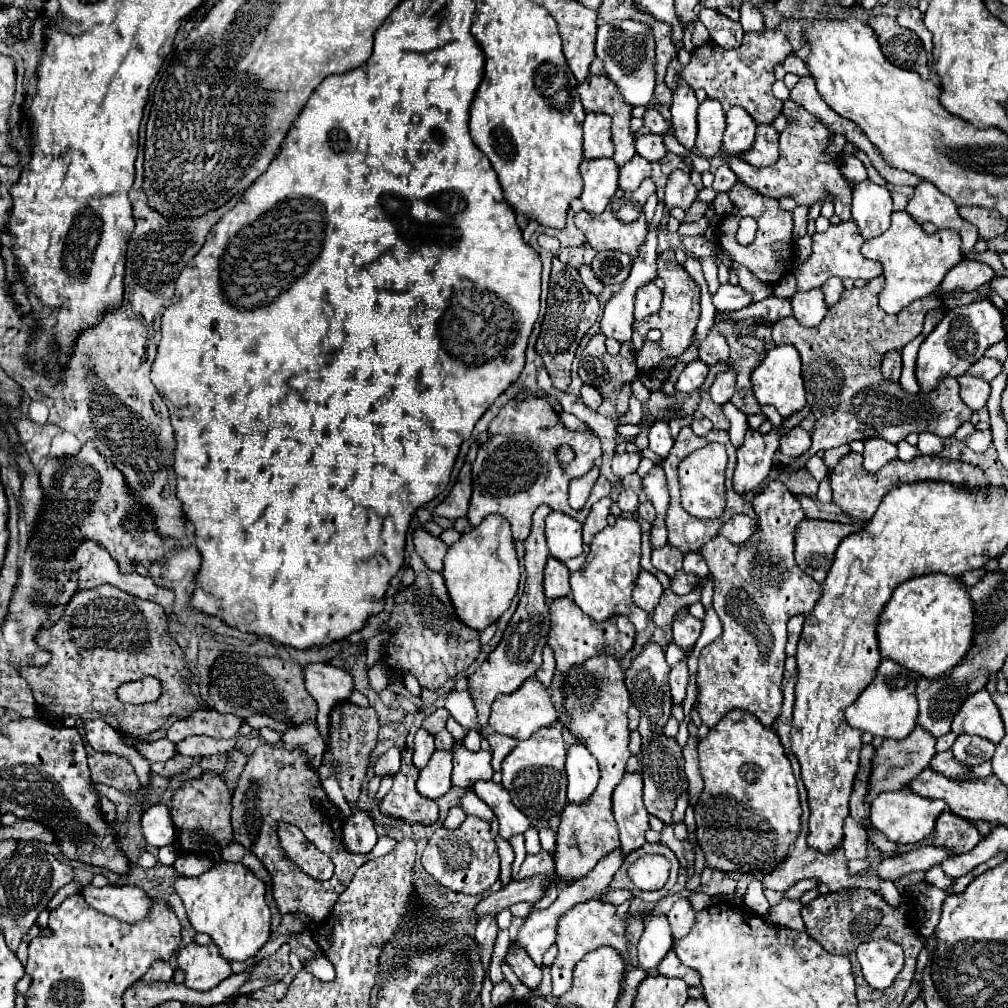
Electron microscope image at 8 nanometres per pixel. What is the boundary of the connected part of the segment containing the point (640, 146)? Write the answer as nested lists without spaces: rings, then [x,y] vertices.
[[[655,133],[635,135],[633,145],[635,145],[635,151],[637,151],[641,157],[645,157],[647,161],[651,161],[651,163],[653,163],[653,161],[663,159],[663,157],[665,157],[665,153],[667,153],[667,149],[665,149],[665,145],[663,145],[661,135],[655,135]]]

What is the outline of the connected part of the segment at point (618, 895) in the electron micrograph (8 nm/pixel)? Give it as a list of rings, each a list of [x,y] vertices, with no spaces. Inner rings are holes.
[[[617,889],[617,891],[607,891],[607,895],[605,895],[607,899],[601,899],[601,901],[607,901],[607,903],[613,903],[613,905],[621,905],[623,901],[627,901],[627,899],[633,899],[633,895],[629,893],[629,891],[623,891],[623,889]]]

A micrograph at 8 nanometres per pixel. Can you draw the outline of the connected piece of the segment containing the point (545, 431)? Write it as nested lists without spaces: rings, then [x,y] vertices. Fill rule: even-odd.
[[[533,397],[525,401],[509,401],[497,417],[489,425],[489,441],[479,447],[477,459],[473,463],[471,479],[473,479],[473,495],[469,503],[467,519],[473,527],[477,527],[485,515],[499,513],[509,519],[513,537],[525,541],[531,529],[531,515],[539,505],[551,505],[555,511],[563,511],[573,515],[579,523],[585,521],[591,505],[601,497],[609,495],[611,483],[607,479],[599,479],[591,491],[589,501],[583,509],[575,511],[569,507],[569,481],[585,475],[593,469],[595,461],[601,457],[601,441],[591,431],[569,431],[559,421],[559,415],[553,411],[545,397]],[[559,445],[571,445],[577,453],[575,459],[561,467],[555,457],[555,449]]]

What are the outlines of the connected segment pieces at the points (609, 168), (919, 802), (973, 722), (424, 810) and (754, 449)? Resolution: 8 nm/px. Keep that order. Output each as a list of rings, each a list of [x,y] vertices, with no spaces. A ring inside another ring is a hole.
[[[583,159],[579,171],[583,177],[579,201],[585,211],[599,215],[617,191],[617,165],[613,159]]]
[[[907,789],[887,791],[887,793],[879,793],[871,803],[871,823],[893,843],[919,843],[933,833],[935,821],[945,807],[947,803],[943,801],[925,799]]]
[[[981,689],[963,701],[951,723],[951,731],[955,735],[979,735],[993,743],[999,743],[1003,739],[1005,727],[1001,713],[987,689]]]
[[[403,749],[401,753],[401,769],[395,775],[395,783],[391,791],[383,797],[381,801],[381,811],[383,815],[391,817],[401,817],[407,823],[433,823],[439,819],[439,811],[435,801],[429,801],[417,793],[413,787],[417,781],[417,769],[413,767],[411,761],[411,749]]]
[[[805,405],[801,411],[783,419],[781,427],[771,429],[769,433],[759,433],[749,429],[743,445],[737,449],[737,467],[733,475],[733,489],[739,495],[745,495],[759,487],[763,479],[767,479],[773,467],[773,455],[779,449],[781,435],[799,427],[801,421],[811,415],[811,405]]]

